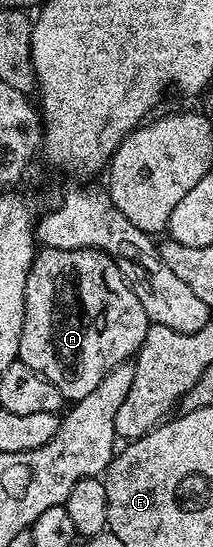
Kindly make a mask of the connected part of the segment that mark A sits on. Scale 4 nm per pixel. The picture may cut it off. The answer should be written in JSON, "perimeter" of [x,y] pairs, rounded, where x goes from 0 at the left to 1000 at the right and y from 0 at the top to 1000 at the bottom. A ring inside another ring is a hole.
{"perimeter":[[[211,452],[160,464],[155,483],[127,499],[108,601],[89,609],[80,653],[108,667],[127,667],[146,675],[164,675],[164,682],[221,689],[221,697],[239,697],[239,704],[258,704],[258,711],[277,711],[291,731],[357,733],[408,726],[408,718],[427,718],[427,711],[446,711],[446,704],[465,704],[465,697],[484,697],[484,689],[502,689],[502,682],[521,682],[521,675],[540,675],[563,664],[610,662],[638,651],[643,640],[662,636],[671,623],[690,616],[704,596],[671,558],[653,558],[653,543],[634,543],[634,536],[606,525],[606,516],[577,506],[577,499],[554,492],[549,481],[521,468],[446,455],[258,455],[254,452]]]}

